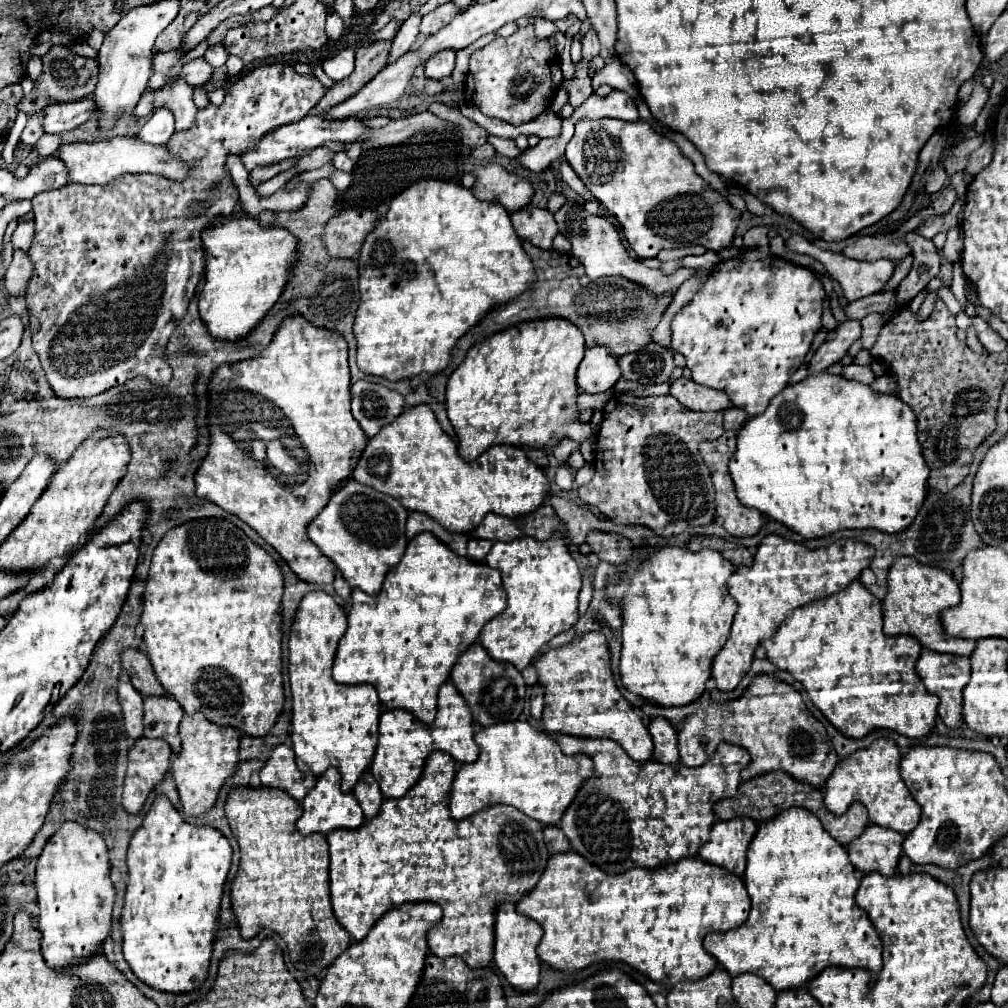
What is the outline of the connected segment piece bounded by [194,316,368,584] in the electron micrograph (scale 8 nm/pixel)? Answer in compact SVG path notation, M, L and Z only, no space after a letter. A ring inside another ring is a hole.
M288 316L270 348L266 348L258 358L250 358L238 364L220 366L210 382L210 396L214 398L214 410L210 410L210 450L204 458L200 470L196 472L196 494L214 502L216 506L224 508L226 512L238 516L250 528L254 528L294 570L294 574L310 584L332 584L334 582L334 562L326 560L326 556L316 550L312 540L306 536L306 524L314 520L318 512L326 506L326 500L352 476L356 468L358 456L362 448L366 448L368 436L362 432L360 424L354 420L350 412L350 370L348 370L348 344L338 332L328 332L324 328L310 326L306 318ZM274 410L280 410L282 416L294 428L294 434L302 440L302 446L308 446L308 478L290 478L282 484L276 480L274 490L274 476L268 474L268 468L256 460L252 460L238 442L230 438L226 428L230 424L244 424L244 422L266 422L274 420Z

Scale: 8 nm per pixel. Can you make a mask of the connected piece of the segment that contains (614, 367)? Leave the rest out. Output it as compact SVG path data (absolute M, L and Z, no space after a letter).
M592 346L586 350L578 368L578 388L588 394L604 392L620 380L618 358L606 346Z

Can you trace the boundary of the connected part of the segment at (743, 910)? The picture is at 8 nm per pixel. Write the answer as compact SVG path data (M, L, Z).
M570 850L548 860L536 890L526 894L516 904L516 910L542 926L544 936L538 946L538 958L554 970L578 972L598 962L624 962L648 976L652 982L674 986L684 980L698 980L698 976L706 976L706 972L712 972L718 966L702 946L704 936L742 926L750 912L750 896L738 876L714 864L704 864L698 858L684 858L658 870L634 868L610 876Z

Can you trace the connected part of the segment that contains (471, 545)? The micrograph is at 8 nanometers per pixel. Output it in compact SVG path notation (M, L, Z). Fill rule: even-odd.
M470 538L470 540L468 540L468 556L470 556L472 560L484 560L486 554L490 552L492 544L494 544L494 542L490 542L490 540Z

